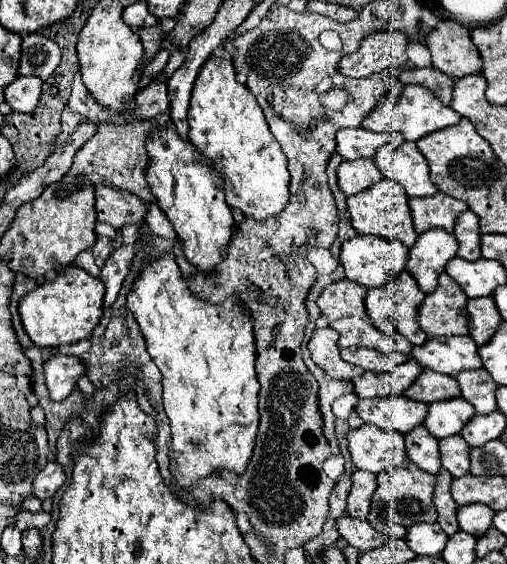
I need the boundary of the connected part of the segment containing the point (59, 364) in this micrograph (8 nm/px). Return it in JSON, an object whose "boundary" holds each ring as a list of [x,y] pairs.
{"boundary":[[[59,354],[49,358],[45,364],[45,384],[49,388],[51,400],[65,400],[77,386],[77,380],[87,374],[87,366],[77,356]]]}

